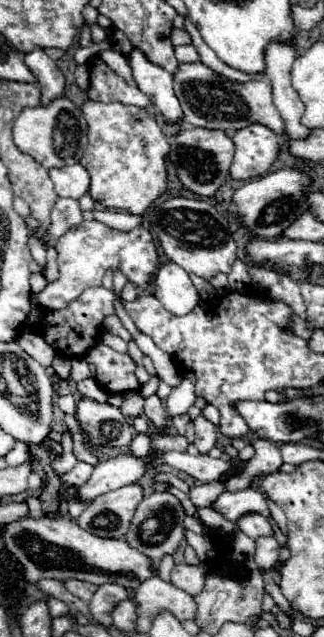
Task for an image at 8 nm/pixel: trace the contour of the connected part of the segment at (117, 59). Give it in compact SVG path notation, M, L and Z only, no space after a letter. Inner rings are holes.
M100 51L98 53L98 57L102 59L102 61L106 61L106 65L114 71L114 73L118 73L122 79L126 79L128 83L132 83L134 85L134 79L132 79L132 71L130 71L130 65L128 65L128 61L124 59L124 55L122 53L118 53L118 51Z

